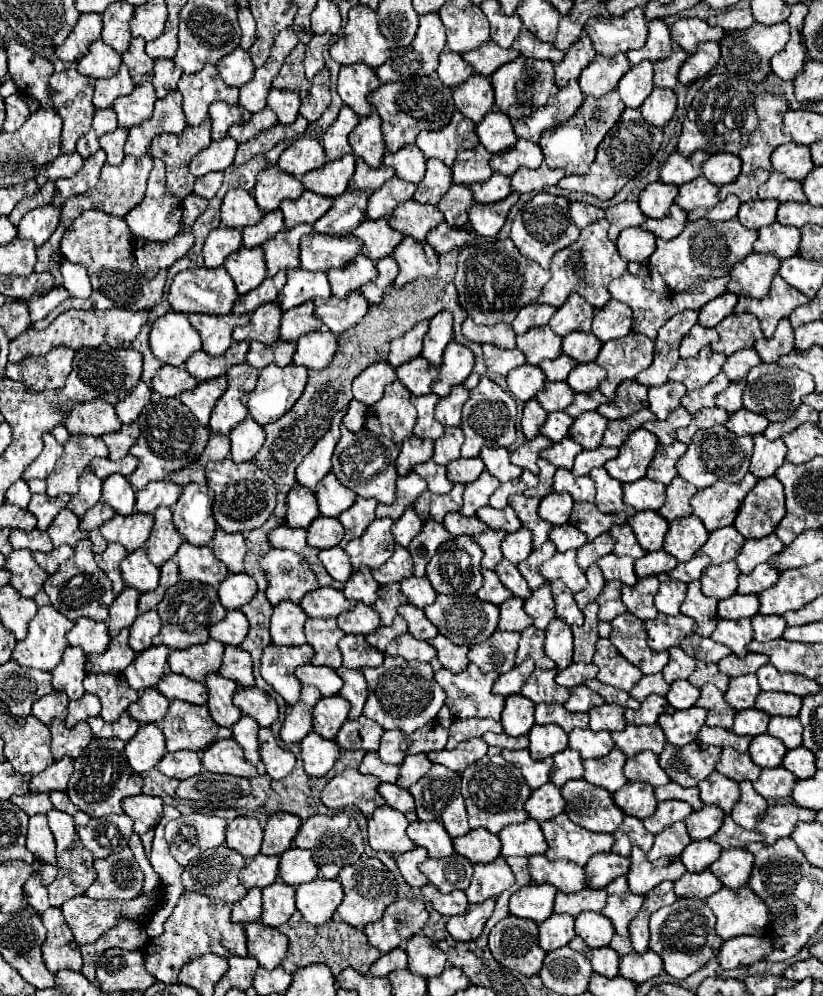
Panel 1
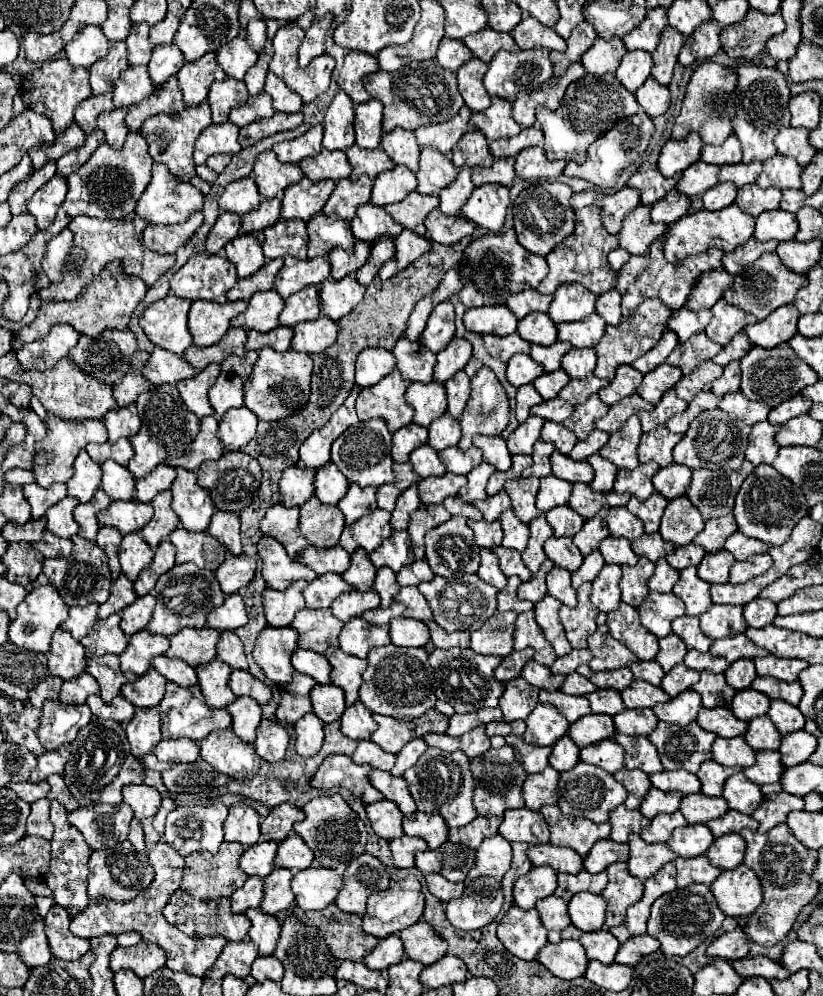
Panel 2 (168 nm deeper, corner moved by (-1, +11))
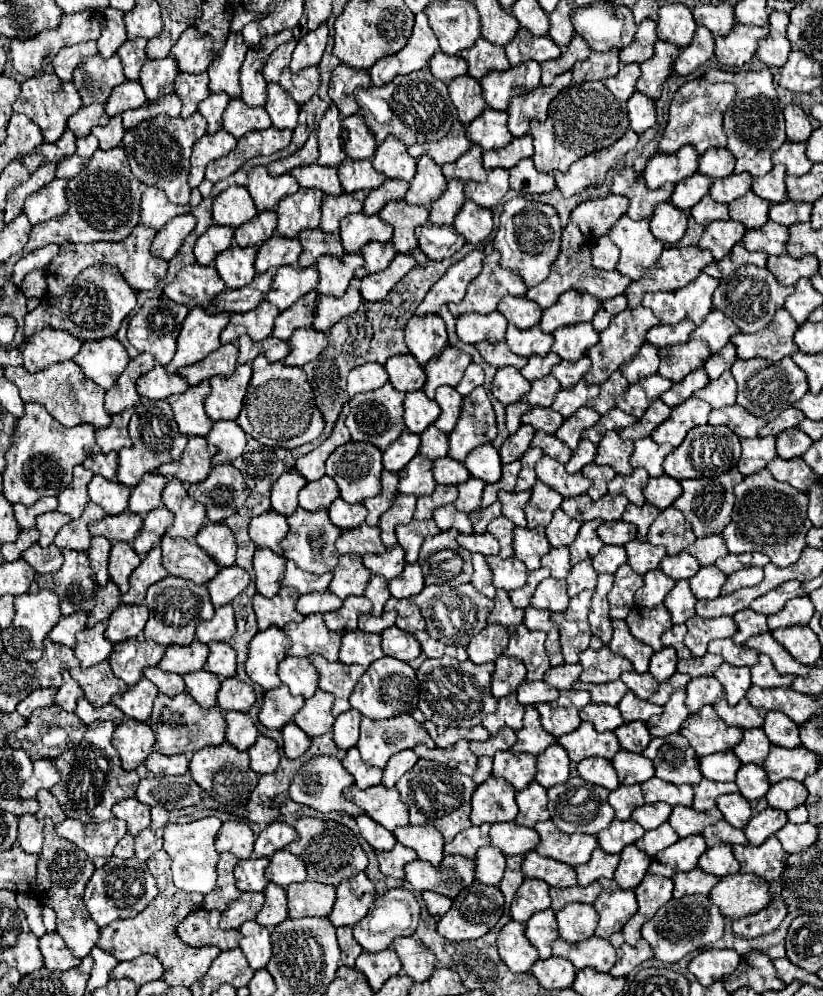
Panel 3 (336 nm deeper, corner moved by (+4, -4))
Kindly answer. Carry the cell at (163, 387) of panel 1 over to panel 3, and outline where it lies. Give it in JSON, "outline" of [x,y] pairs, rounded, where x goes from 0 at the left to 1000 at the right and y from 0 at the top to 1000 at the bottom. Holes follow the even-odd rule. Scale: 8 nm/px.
{"outline":[[[190,365],[182,373],[173,376],[165,386],[168,396],[180,402],[197,402],[209,396],[221,396],[228,390],[231,390],[231,386],[226,382],[221,382],[221,378],[204,376],[199,371],[199,367],[194,367],[194,365]]]}

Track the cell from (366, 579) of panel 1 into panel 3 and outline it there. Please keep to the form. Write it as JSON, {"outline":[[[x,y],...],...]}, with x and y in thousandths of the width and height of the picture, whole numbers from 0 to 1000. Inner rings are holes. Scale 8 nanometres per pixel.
{"outline":[[[435,556],[413,558],[413,564],[403,576],[406,576],[406,580],[401,584],[401,594],[406,594],[416,602],[423,598],[440,598],[445,592],[445,586],[450,584],[450,578],[452,578],[442,570],[440,560]]]}

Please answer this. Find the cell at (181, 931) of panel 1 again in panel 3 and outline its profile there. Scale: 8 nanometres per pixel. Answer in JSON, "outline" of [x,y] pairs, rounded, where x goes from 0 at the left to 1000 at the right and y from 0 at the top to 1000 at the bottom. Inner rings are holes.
{"outline":[[[260,914],[231,916],[231,920],[226,920],[216,928],[214,940],[224,944],[224,948],[231,948],[236,952],[258,948],[258,950],[265,950],[267,954],[284,954],[294,944],[292,934],[267,932],[267,916],[260,916]]]}

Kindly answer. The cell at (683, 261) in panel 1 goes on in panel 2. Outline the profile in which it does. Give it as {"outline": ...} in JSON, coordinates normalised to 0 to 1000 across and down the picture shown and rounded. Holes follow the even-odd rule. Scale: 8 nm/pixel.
{"outline":[[[893,204],[876,210],[876,212],[859,212],[852,210],[842,216],[832,216],[825,220],[820,226],[810,228],[810,234],[803,238],[806,248],[808,248],[808,258],[810,262],[820,264],[827,262],[830,258],[844,256],[844,254],[857,254],[864,248],[871,248],[876,252],[891,252],[896,246],[903,242],[910,242],[915,238],[915,228],[917,228],[917,218],[908,216],[908,212],[900,212]]]}

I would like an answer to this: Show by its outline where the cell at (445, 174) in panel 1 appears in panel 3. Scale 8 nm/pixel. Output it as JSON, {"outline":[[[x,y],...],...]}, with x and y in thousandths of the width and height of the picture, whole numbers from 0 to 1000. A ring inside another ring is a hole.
{"outline":[[[513,157],[508,161],[508,171],[503,181],[498,183],[498,189],[493,193],[493,203],[505,207],[522,207],[527,201],[532,201],[532,197],[537,197],[537,193],[542,193],[542,185],[544,181],[539,179],[537,171],[532,165],[527,165],[527,161],[522,157]]]}

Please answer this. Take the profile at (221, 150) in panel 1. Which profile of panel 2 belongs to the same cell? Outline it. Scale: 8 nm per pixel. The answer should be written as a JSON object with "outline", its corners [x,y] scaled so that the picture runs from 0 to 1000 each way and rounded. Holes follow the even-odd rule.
{"outline":[[[281,121],[271,126],[254,126],[252,130],[244,132],[244,136],[237,142],[237,166],[247,166],[252,158],[261,154],[288,154],[293,152],[288,144],[290,128],[283,126]]]}

